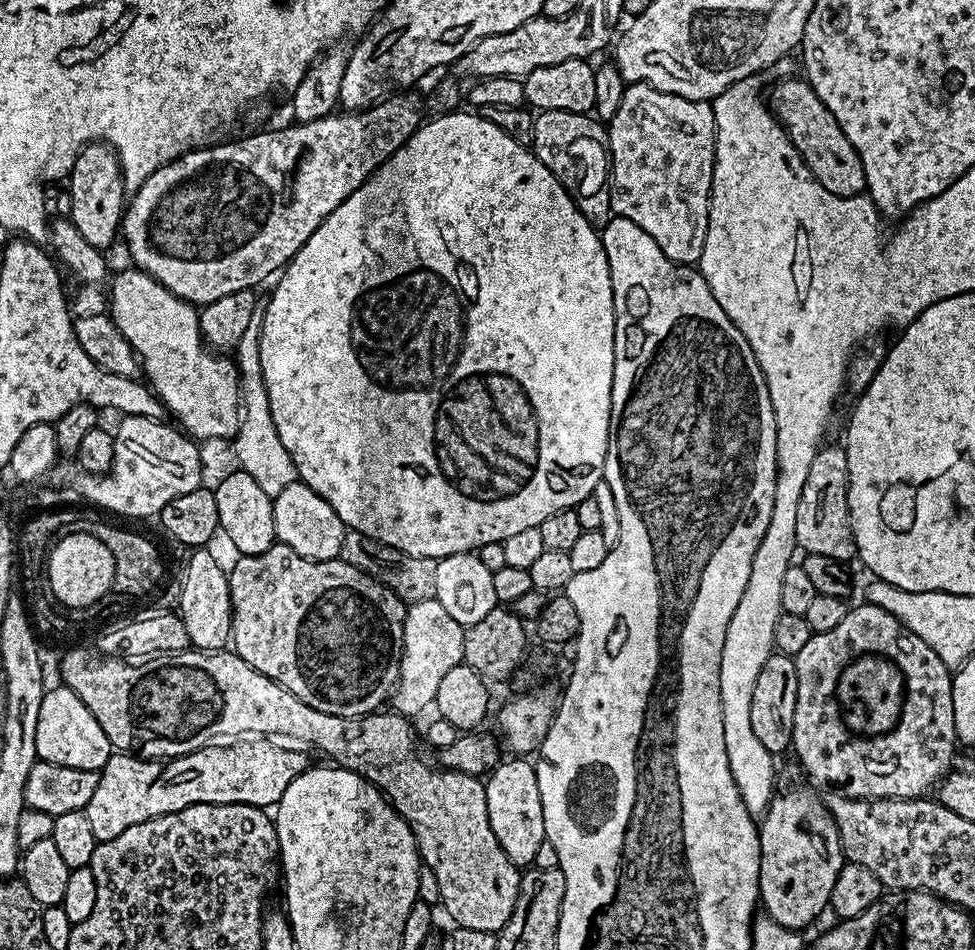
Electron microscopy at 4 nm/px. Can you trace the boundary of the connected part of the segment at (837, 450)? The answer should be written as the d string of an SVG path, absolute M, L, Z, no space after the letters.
M839 443L830 444L821 447L814 454L814 462L810 462L810 475L806 477L806 486L802 486L802 498L798 502L796 543L801 553L822 554L848 562L856 556L848 509L848 463L846 450Z

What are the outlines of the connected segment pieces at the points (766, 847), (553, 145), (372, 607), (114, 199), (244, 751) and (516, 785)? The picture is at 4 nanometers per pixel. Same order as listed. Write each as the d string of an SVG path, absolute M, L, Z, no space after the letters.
M788 788L785 792L777 791L772 797L771 804L768 805L766 811L763 813L764 821L759 821L758 827L760 830L760 899L759 903L766 911L767 919L778 922L778 926L786 926L787 928L795 928L797 930L804 930L807 924L812 924L820 915L823 914L824 908L830 905L830 894L834 894L834 884L838 882L838 874L845 866L844 851L842 850L842 842L840 835L836 829L836 823L832 817L831 812L828 811L828 805L816 792L811 792L808 788Z
M550 110L549 112L540 112L535 117L533 128L535 130L534 138L532 139L532 148L536 153L536 156L541 162L548 167L554 174L554 178L558 178L558 182L569 194L572 195L572 200L578 206L578 210L583 216L591 222L593 228L602 230L608 224L608 221L612 219L614 213L610 206L610 190L608 189L608 182L610 179L610 157L608 155L608 134L605 125L601 121L593 118L591 115L582 112L567 112L566 110Z
M279 542L257 556L240 556L228 572L232 603L231 647L258 674L266 674L294 698L335 716L370 716L400 683L406 606L386 585L339 558L307 560Z
M93 142L84 145L80 149L78 158L74 162L70 175L66 180L66 191L70 194L71 203L71 221L78 230L78 234L82 234L82 238L86 238L86 242L90 242L90 246L101 250L108 250L122 232L122 221L124 219L124 210L126 207L126 189L124 186L124 177L120 174L120 160L116 157L113 148L109 148L103 142Z
M240 738L235 742L210 744L207 748L200 748L185 756L169 758L163 763L131 754L114 754L108 759L106 766L100 769L98 788L83 812L86 818L90 818L94 838L99 842L118 838L122 830L138 822L177 812L191 804L249 804L255 808L271 809L282 798L282 794L286 794L286 786L290 786L290 782L294 782L298 774L307 772L310 767L307 751L297 750L295 747L283 748L280 744L283 743L272 738Z
M528 758L508 759L497 764L495 770L488 773L486 777L484 789L486 810L490 814L490 830L494 830L494 838L498 838L498 846L502 846L502 850L512 864L531 865L538 854L538 846L542 846L546 838L542 818L542 794L538 794L536 765Z

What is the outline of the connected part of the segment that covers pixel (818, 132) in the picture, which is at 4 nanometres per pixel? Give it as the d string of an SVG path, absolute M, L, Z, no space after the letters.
M807 79L780 80L770 92L770 110L776 115L781 126L788 131L788 137L792 139L793 146L798 154L806 162L810 174L830 190L835 196L847 196L856 198L867 189L866 174L862 166L862 158L850 146L850 138L842 134L842 126L826 110L822 98L814 94L814 90L808 84Z

